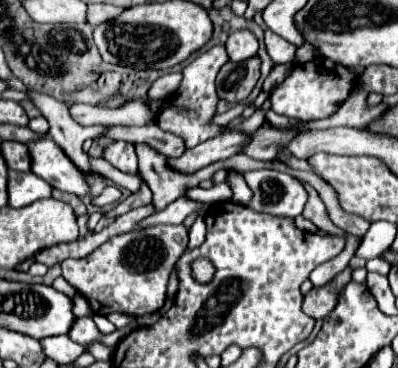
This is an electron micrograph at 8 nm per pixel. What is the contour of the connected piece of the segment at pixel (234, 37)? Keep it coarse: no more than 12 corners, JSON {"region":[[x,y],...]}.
{"region":[[250,30],[230,34],[230,62],[256,56],[258,40]]}

